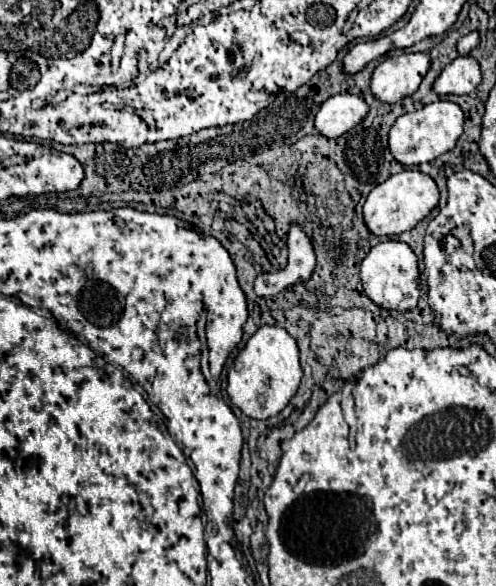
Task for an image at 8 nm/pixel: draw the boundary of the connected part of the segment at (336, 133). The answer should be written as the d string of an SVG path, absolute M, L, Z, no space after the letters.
M337 94L319 106L319 112L315 114L315 128L327 138L339 138L357 126L367 116L367 112L369 108L361 96Z

